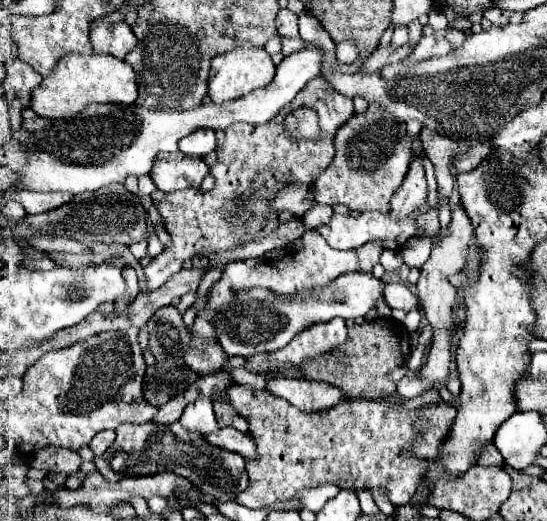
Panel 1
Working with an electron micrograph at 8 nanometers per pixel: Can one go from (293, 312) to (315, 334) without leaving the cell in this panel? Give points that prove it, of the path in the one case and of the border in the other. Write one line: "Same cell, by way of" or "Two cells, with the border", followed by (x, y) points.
Two cells, with the border (286, 344), (289, 344), (290, 340), (296, 337), (296, 334), (301, 333), (302, 330), (307, 329), (311, 325), (317, 323), (327, 323), (337, 317)

